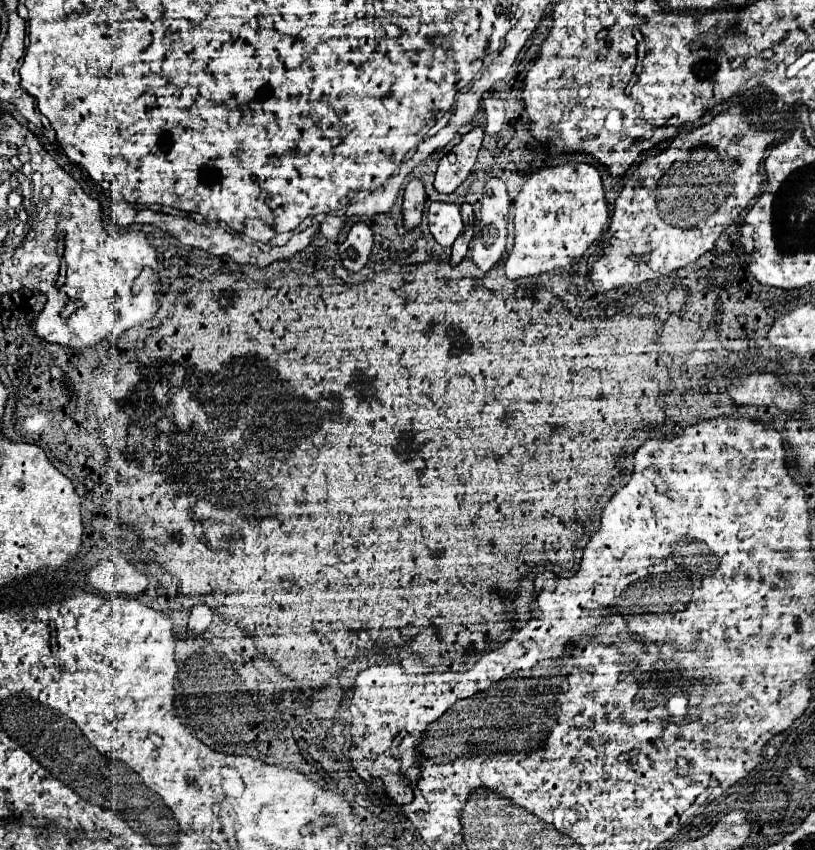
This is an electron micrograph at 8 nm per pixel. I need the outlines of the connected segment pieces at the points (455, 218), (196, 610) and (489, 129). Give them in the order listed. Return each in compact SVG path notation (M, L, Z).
M431 202L427 210L429 232L441 246L453 246L463 232L459 206L451 202Z
M207 604L193 606L189 616L187 632L191 636L199 636L209 628L209 624L211 624L211 608Z
M489 96L489 98L484 99L484 108L487 115L485 133L492 136L505 126L504 101L495 98L495 96Z

